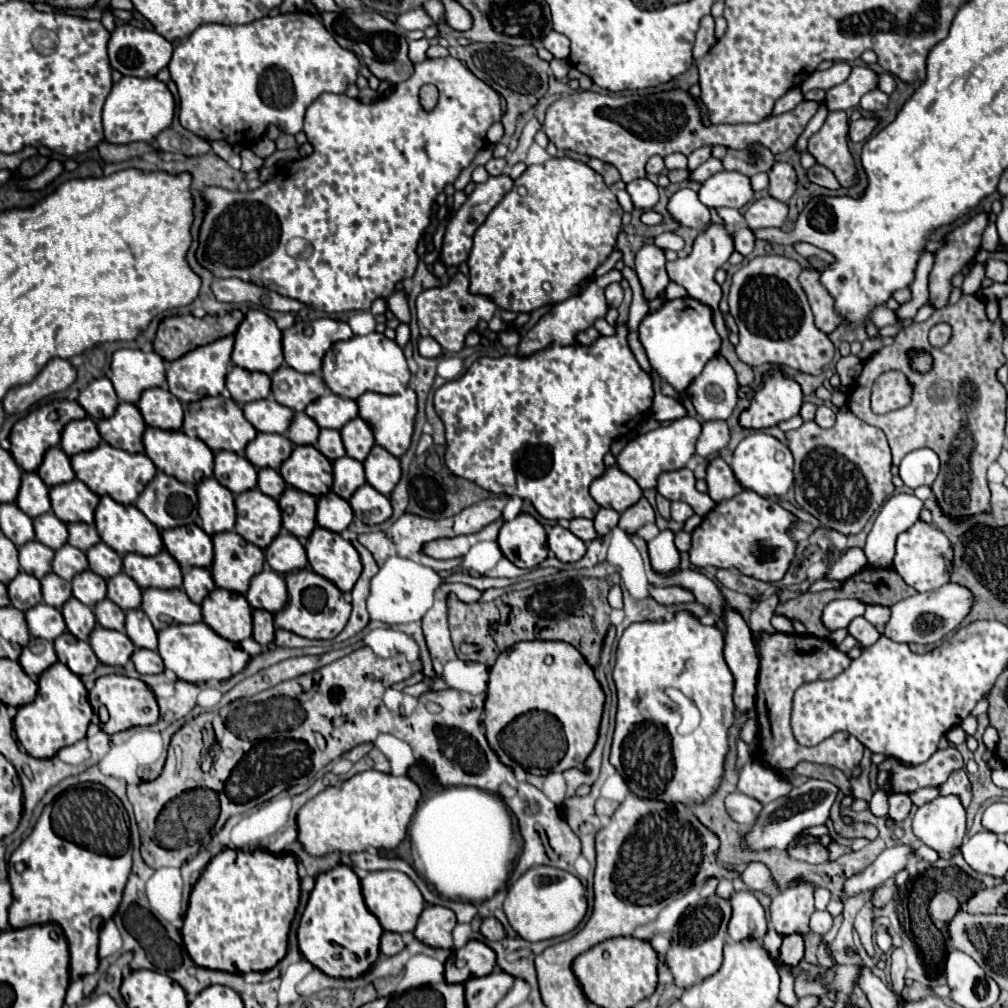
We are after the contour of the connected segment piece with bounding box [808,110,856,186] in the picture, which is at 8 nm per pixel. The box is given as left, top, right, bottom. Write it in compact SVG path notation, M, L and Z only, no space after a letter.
M838 110L838 112L828 114L822 130L818 130L810 138L808 152L818 160L818 164L822 164L834 172L840 186L856 184L854 160L848 150L846 112Z

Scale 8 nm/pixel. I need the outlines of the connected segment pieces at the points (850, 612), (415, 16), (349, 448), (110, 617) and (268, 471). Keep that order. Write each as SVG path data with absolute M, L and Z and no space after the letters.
M836 600L830 602L824 610L824 624L830 630L838 630L838 628L846 628L852 618L862 616L866 610L866 606L862 602L852 602L852 600Z
M418 8L418 10L410 10L410 12L406 12L406 14L400 14L398 18L396 18L396 24L400 26L400 28L404 28L404 30L424 30L424 28L428 28L430 26L430 18L424 14L424 10L422 8Z
M354 418L348 424L344 424L340 434L342 434L346 454L358 462L362 462L368 456L370 448L374 446L374 434L362 418Z
M108 598L100 600L94 606L94 614L96 614L96 620L100 626L124 632L124 612L112 600L108 600Z
M260 468L258 488L260 488L264 494L268 494L268 496L278 498L278 496L284 492L286 482L284 482L284 478L282 478L276 470L272 470L272 468Z

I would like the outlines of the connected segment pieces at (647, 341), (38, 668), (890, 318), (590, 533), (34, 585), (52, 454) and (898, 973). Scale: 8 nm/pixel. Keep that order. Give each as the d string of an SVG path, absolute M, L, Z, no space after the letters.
M690 296L666 300L658 310L646 314L638 326L638 340L656 374L672 384L676 392L684 392L702 372L704 364L720 352L720 336L712 322L712 308Z
M32 636L30 642L24 646L18 662L20 662L20 666L24 668L24 672L26 672L32 680L38 680L38 676L40 676L46 668L50 668L52 664L56 664L58 658L56 658L56 652L52 650L52 642Z
M876 306L876 310L872 312L872 322L874 322L876 328L884 328L884 326L896 324L898 318L896 318L896 314L894 314L890 308L886 308L886 306Z
M574 518L574 520L570 520L568 528L570 528L572 534L576 534L584 542L590 542L590 540L594 540L598 536L596 530L594 530L592 520L588 520L588 518Z
M18 572L18 576L8 584L8 596L10 596L10 604L12 606L16 606L18 610L26 612L32 606L42 602L40 580L34 578L32 574Z
M54 446L54 448L46 450L44 460L38 466L36 474L42 478L42 482L48 488L74 480L74 470L72 470L70 458L64 454L64 450L60 446Z
M894 948L892 950L892 970L890 970L890 976L892 976L892 990L896 990L896 994L900 994L900 990L904 988L904 974L906 974L906 954L904 954L904 948Z

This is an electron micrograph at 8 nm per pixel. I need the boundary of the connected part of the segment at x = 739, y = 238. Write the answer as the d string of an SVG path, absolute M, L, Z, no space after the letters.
M742 226L740 230L736 230L736 234L734 234L734 246L736 246L736 250L742 256L748 256L754 250L754 242L756 242L756 236L754 236L754 232L750 228Z

